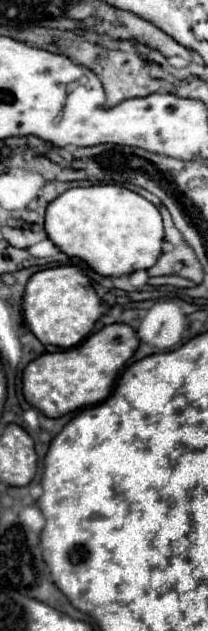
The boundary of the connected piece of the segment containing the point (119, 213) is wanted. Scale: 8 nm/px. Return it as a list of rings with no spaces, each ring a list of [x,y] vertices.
[[[93,184],[65,190],[47,206],[45,232],[61,252],[81,258],[101,276],[125,276],[141,268],[151,268],[163,244],[159,210],[137,192],[117,184]]]

